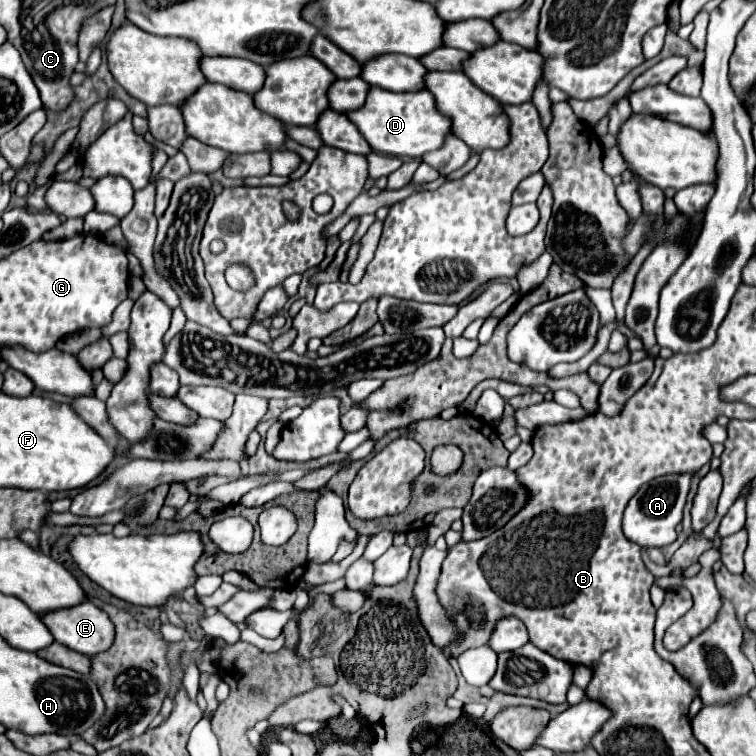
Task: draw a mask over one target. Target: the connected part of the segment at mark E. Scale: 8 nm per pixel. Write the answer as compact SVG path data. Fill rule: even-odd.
M92 602L80 604L78 608L70 608L70 612L54 612L54 616L42 616L44 624L50 628L56 642L68 646L70 650L76 650L86 656L96 656L100 652L106 652L114 644L114 624L110 622L108 614L94 606Z

